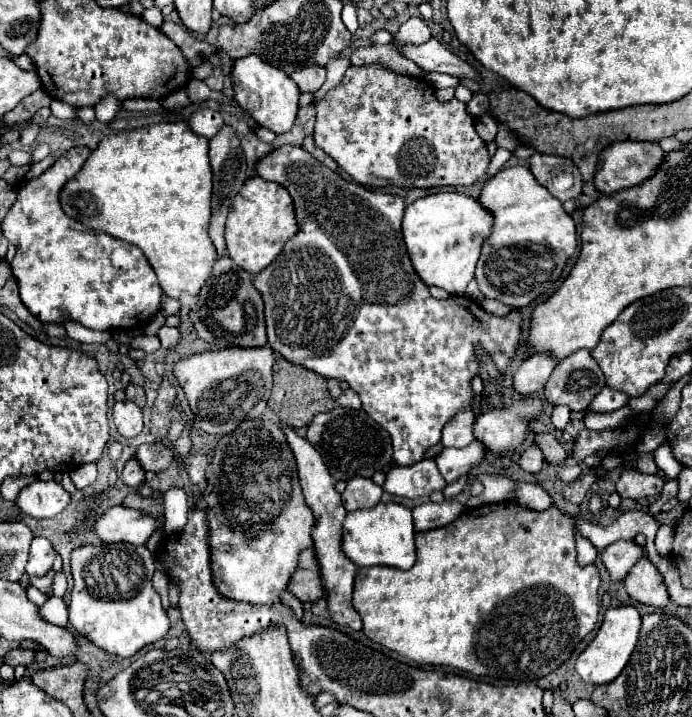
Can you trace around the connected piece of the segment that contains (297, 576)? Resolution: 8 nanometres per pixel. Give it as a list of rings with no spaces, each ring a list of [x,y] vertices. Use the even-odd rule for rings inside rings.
[[[312,548],[302,552],[298,570],[292,576],[288,590],[294,592],[294,596],[300,598],[302,602],[326,600],[324,584],[320,580],[320,566],[318,566],[318,560],[316,560],[316,552]]]

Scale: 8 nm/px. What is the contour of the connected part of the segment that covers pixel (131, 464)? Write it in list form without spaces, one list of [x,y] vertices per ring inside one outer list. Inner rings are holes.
[[[130,458],[128,464],[124,466],[122,482],[124,482],[126,486],[130,486],[130,488],[138,488],[138,486],[146,480],[144,476],[146,476],[146,472],[144,472],[144,468],[140,468],[138,460],[136,460],[136,458]]]

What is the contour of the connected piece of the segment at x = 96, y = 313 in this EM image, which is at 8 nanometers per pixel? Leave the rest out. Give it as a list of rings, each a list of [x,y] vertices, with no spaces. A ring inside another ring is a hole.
[[[74,146],[68,150],[64,156],[60,156],[42,176],[18,184],[18,198],[6,218],[2,220],[2,232],[4,236],[16,246],[20,262],[12,262],[12,274],[20,286],[20,298],[28,306],[28,310],[42,322],[54,322],[62,324],[66,320],[74,320],[84,324],[86,328],[92,330],[134,330],[146,324],[146,320],[158,310],[160,300],[162,300],[162,290],[156,280],[156,274],[142,254],[140,248],[116,240],[108,234],[102,234],[98,240],[100,242],[90,242],[92,234],[85,231],[86,228],[72,220],[64,214],[62,204],[60,204],[60,192],[68,180],[80,172],[84,162],[90,156],[90,148],[84,146]]]

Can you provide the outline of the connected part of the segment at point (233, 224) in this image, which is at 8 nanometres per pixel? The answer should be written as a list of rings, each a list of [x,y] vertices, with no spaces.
[[[254,176],[246,180],[230,208],[226,220],[226,252],[240,268],[244,268],[250,274],[258,274],[272,262],[272,258],[280,256],[284,244],[292,240],[296,232],[298,224],[288,190],[284,186],[278,186],[276,182],[268,182],[260,176]]]

